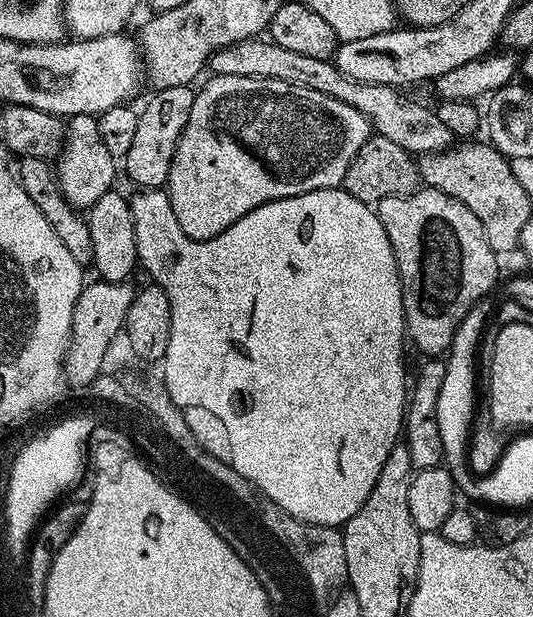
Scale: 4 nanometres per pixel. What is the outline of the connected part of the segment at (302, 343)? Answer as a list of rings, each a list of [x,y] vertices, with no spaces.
[[[325,187],[319,191],[300,193],[296,197],[284,197],[283,199],[260,205],[256,209],[252,209],[252,213],[240,217],[240,221],[228,225],[228,229],[224,229],[224,233],[220,233],[211,239],[189,239],[180,229],[180,221],[176,221],[176,213],[172,213],[172,201],[165,190],[138,189],[133,193],[135,195],[131,194],[129,201],[132,211],[132,225],[136,229],[138,262],[141,270],[144,269],[150,274],[148,276],[149,282],[160,285],[160,289],[164,289],[164,293],[168,293],[168,305],[172,313],[172,333],[168,333],[166,357],[160,363],[160,367],[162,367],[160,378],[166,384],[168,397],[172,397],[174,404],[181,409],[188,429],[192,429],[192,433],[199,445],[204,449],[208,449],[208,453],[212,453],[212,457],[224,461],[224,465],[236,469],[236,473],[240,473],[240,477],[244,477],[257,491],[263,491],[272,501],[276,501],[276,505],[280,505],[280,509],[284,509],[284,513],[288,513],[305,523],[341,528],[356,513],[356,509],[360,509],[360,505],[364,505],[364,501],[368,501],[368,493],[372,493],[372,485],[376,485],[376,477],[380,477],[380,469],[384,469],[384,461],[388,461],[388,453],[392,453],[392,449],[400,441],[400,436],[404,431],[406,405],[408,402],[408,377],[406,381],[406,363],[402,360],[402,342],[405,344],[408,339],[406,314],[402,304],[402,282],[398,276],[396,257],[392,253],[392,245],[388,241],[388,233],[384,233],[384,225],[380,221],[377,210],[371,204],[350,196],[343,189]]]

